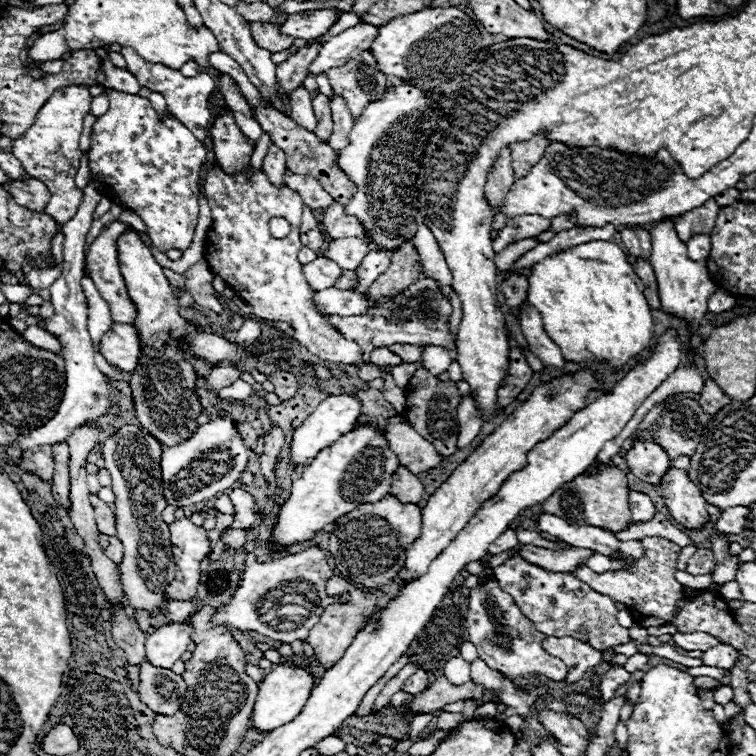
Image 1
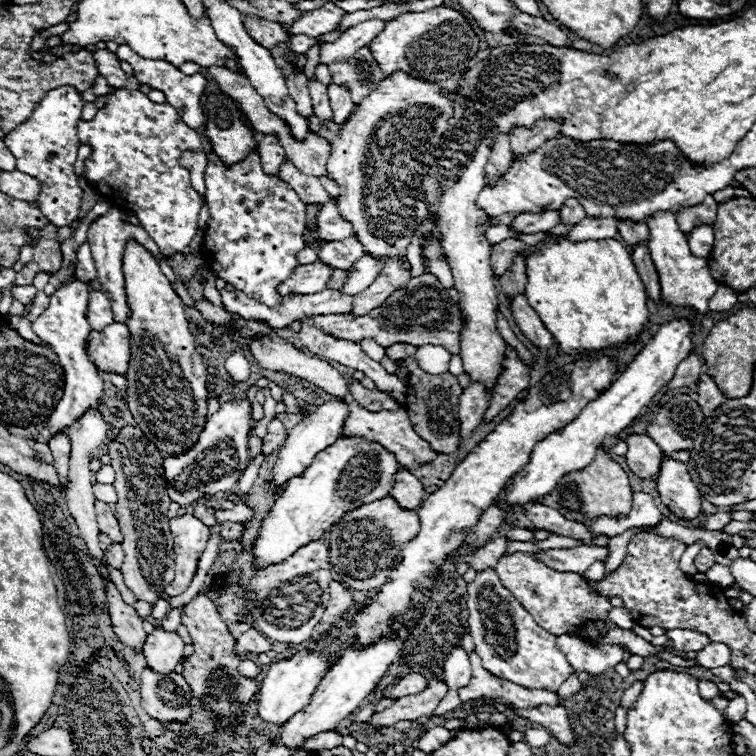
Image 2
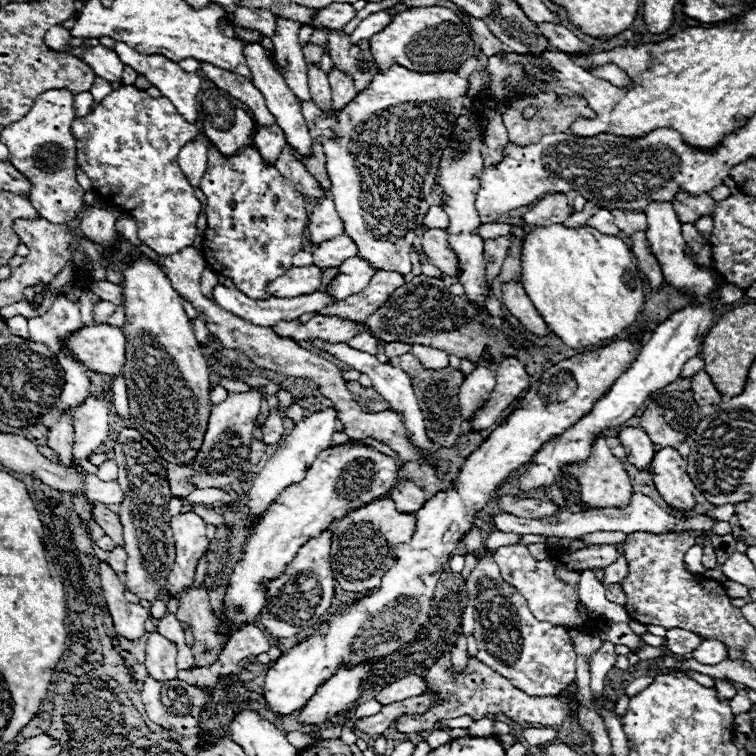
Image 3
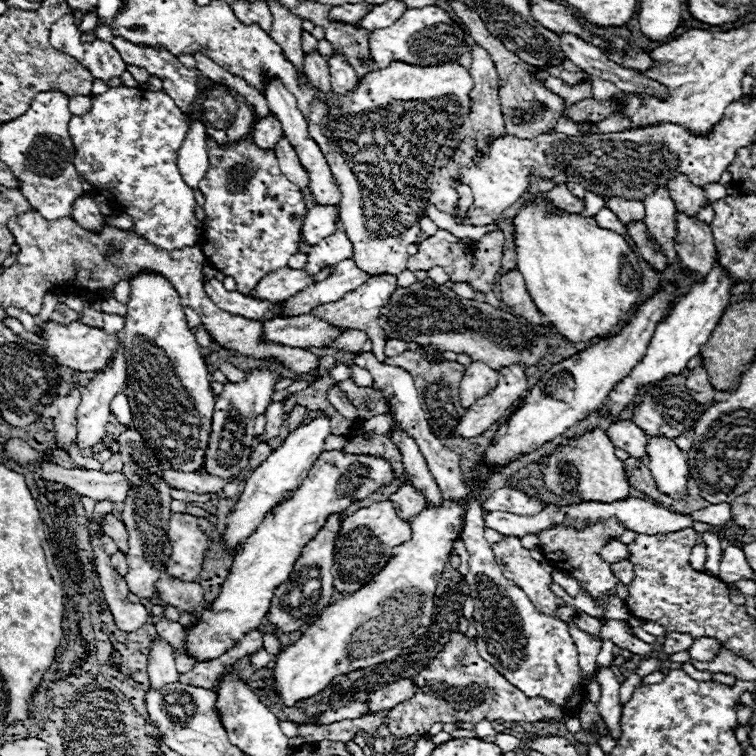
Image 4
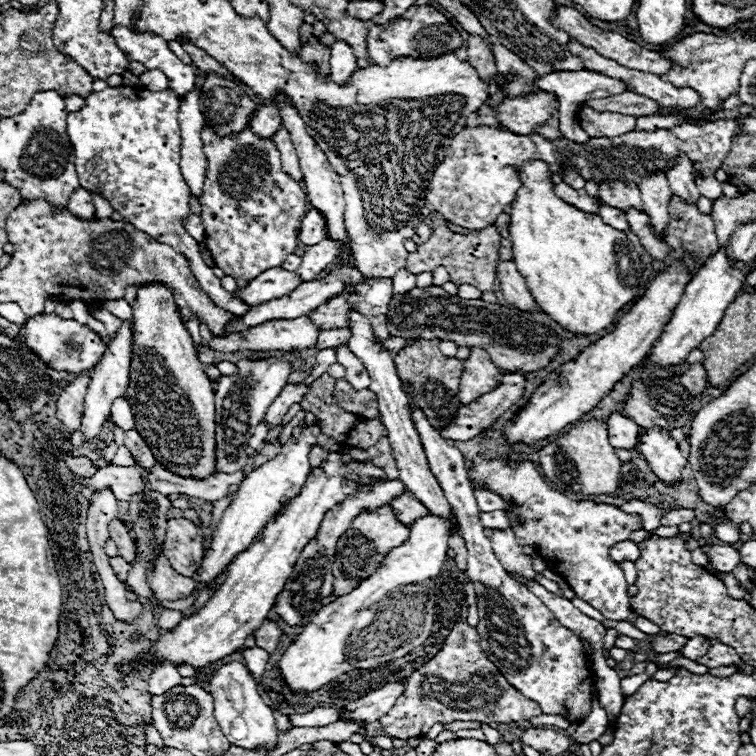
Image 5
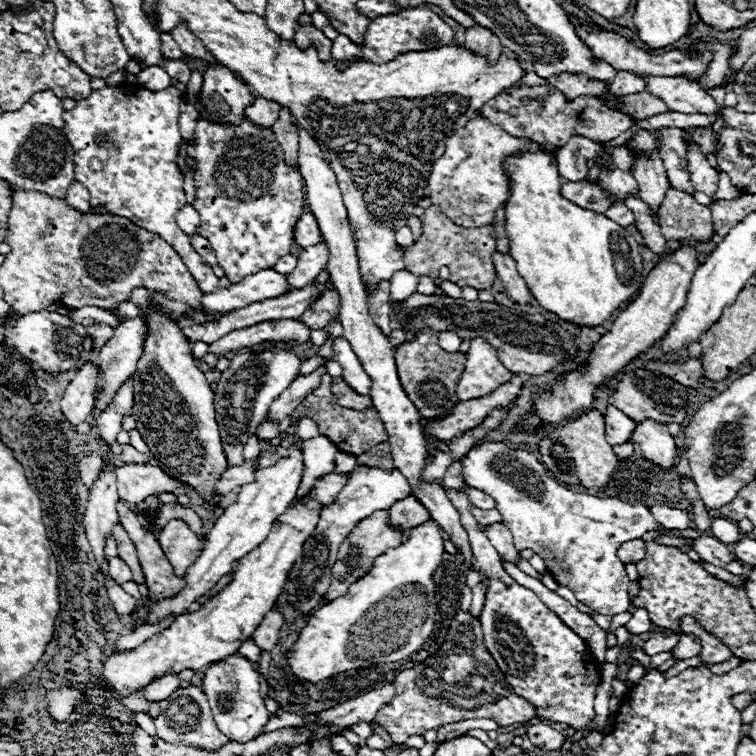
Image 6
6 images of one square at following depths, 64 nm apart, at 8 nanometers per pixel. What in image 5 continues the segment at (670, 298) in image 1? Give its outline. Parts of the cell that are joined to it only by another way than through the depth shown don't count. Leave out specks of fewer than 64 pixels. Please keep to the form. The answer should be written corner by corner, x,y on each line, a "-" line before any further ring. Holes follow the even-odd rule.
656,170
650,176
644,176
640,182
644,212
650,216
650,224
658,234
668,224
668,200
672,196
666,174
662,170

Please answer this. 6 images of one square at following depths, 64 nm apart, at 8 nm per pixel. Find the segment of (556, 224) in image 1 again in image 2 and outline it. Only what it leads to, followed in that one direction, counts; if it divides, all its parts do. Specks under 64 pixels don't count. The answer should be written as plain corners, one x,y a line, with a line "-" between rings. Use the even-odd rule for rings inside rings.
576,198
568,200
568,204
562,208
560,214
562,214
562,222
572,222
572,224
580,222
582,218
586,218
586,212
584,212
582,204

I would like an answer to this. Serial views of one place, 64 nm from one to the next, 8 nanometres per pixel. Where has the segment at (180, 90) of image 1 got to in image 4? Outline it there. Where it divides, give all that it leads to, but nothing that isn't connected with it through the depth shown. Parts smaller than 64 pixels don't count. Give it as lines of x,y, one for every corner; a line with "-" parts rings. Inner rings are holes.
114,36
112,44
126,64
136,64
140,68
146,68
148,74
162,78
164,92
172,96
172,100
180,106
182,112
188,110
188,106
194,102
198,94
198,76
194,68
182,66
178,58
172,56
166,48
138,46
120,36

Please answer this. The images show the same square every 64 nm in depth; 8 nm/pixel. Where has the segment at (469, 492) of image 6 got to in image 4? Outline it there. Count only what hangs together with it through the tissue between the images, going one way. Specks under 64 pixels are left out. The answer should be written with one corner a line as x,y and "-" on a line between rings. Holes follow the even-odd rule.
510,488
494,490
488,498
482,500
480,506
484,512
512,512
518,516
534,516
542,510
536,500
528,500
522,492

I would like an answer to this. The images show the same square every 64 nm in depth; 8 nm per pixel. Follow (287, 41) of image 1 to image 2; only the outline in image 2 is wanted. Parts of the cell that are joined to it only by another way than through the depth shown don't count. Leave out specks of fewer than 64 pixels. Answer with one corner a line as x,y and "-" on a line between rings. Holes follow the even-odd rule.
242,14
242,18
244,18
244,28
248,30
248,34
264,48
272,48
274,44
288,40
288,36
284,34
284,28
276,22
258,20
256,16
248,16
248,14

